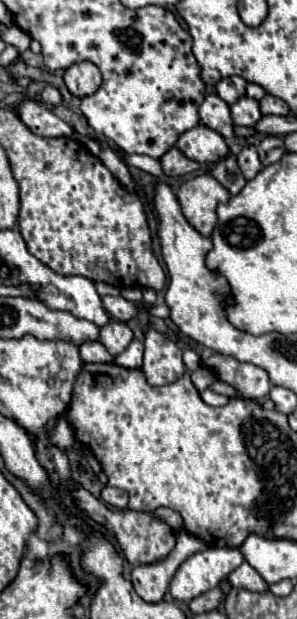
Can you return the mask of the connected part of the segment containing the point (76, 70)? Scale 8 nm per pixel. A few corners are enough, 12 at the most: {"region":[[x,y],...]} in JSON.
{"region":[[92,62],[66,68],[64,82],[74,96],[94,94],[102,74]]}

